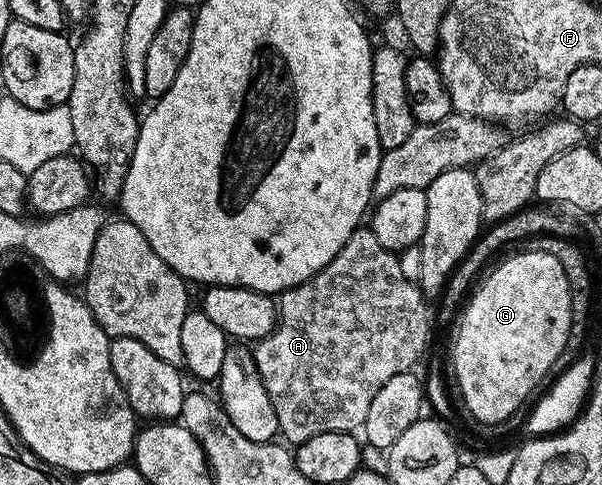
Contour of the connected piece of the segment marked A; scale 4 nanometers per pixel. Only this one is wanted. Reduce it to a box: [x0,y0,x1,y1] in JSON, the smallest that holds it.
[252,227,432,446]

